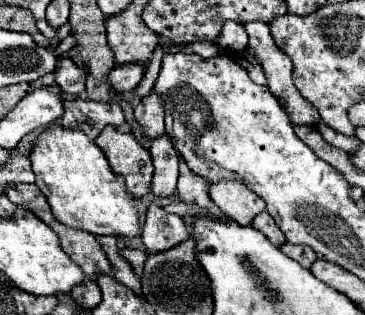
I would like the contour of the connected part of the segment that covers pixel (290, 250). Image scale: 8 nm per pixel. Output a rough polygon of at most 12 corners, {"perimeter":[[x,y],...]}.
{"perimeter":[[284,242],[280,246],[288,258],[310,268],[316,254],[310,246]]}

